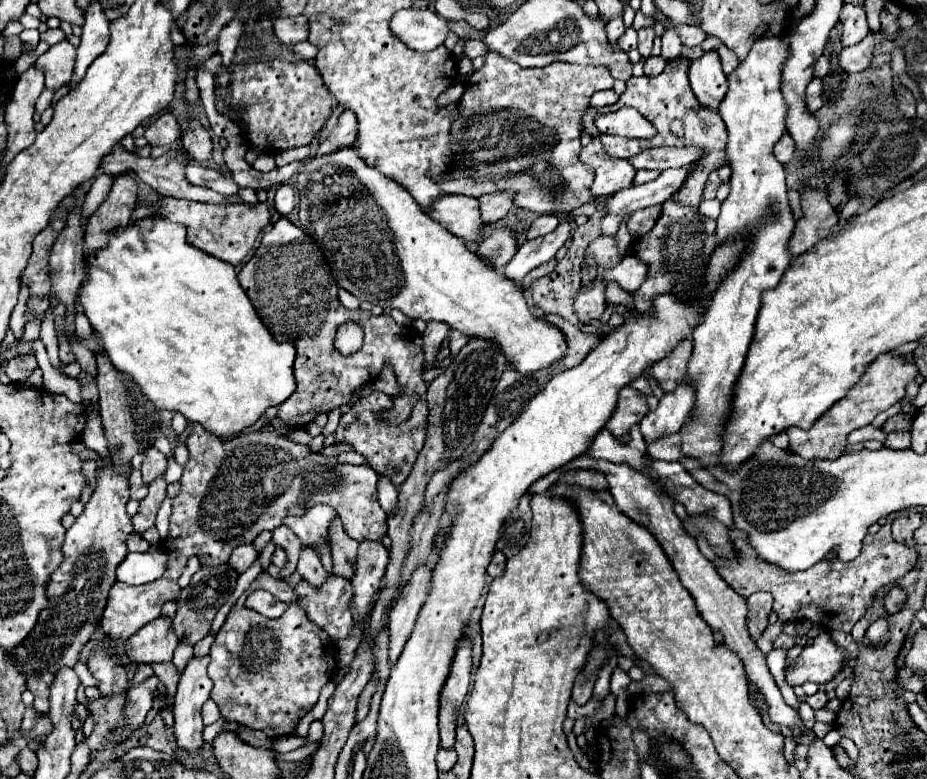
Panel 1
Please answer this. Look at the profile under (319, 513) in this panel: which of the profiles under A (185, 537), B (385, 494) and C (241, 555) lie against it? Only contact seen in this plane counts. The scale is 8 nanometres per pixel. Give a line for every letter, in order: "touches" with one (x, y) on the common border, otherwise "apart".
A: touches (309, 508)
B: apart
C: apart

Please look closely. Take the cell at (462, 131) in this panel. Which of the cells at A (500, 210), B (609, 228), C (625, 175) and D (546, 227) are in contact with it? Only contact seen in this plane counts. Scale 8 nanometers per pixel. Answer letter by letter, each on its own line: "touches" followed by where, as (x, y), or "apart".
A: touches (502, 190)
B: apart
C: touches (593, 173)
D: touches (551, 213)

